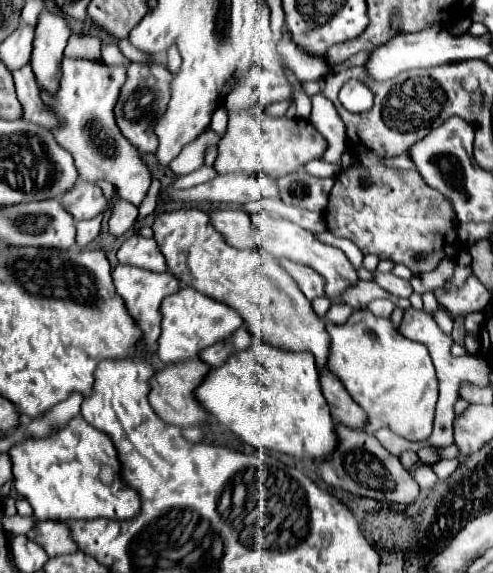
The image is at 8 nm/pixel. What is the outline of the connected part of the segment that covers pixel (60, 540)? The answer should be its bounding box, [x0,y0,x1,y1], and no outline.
[27,520,77,556]

